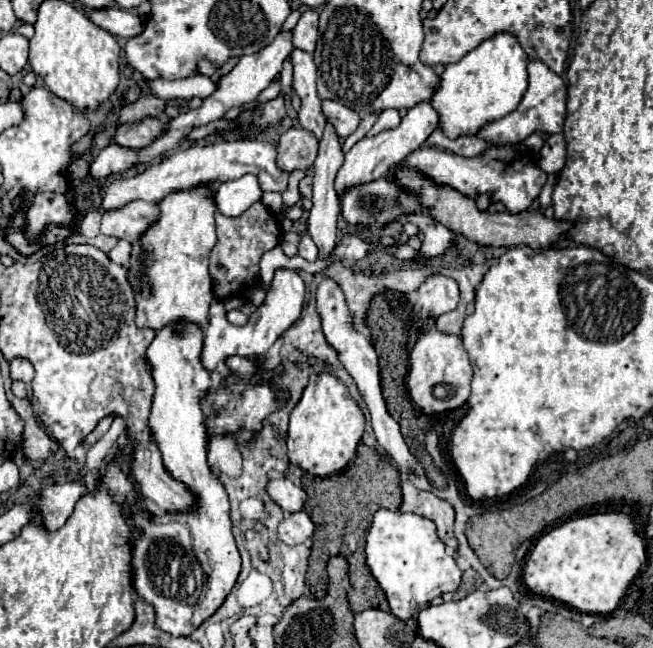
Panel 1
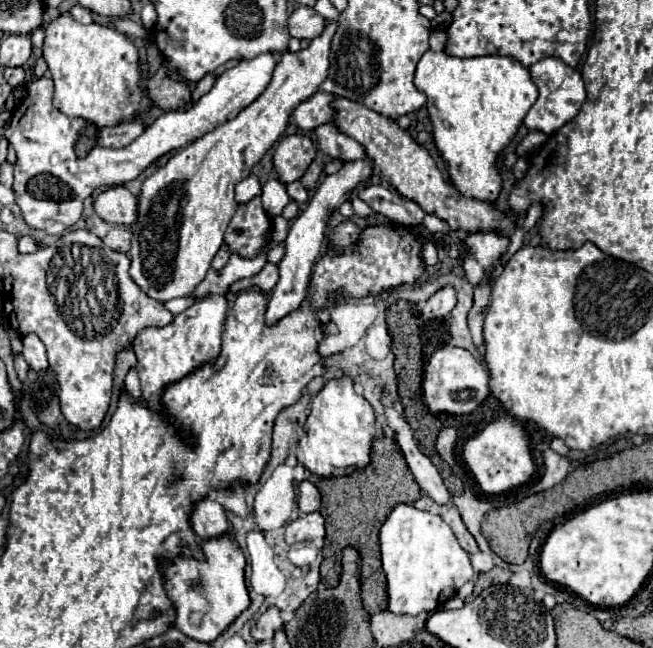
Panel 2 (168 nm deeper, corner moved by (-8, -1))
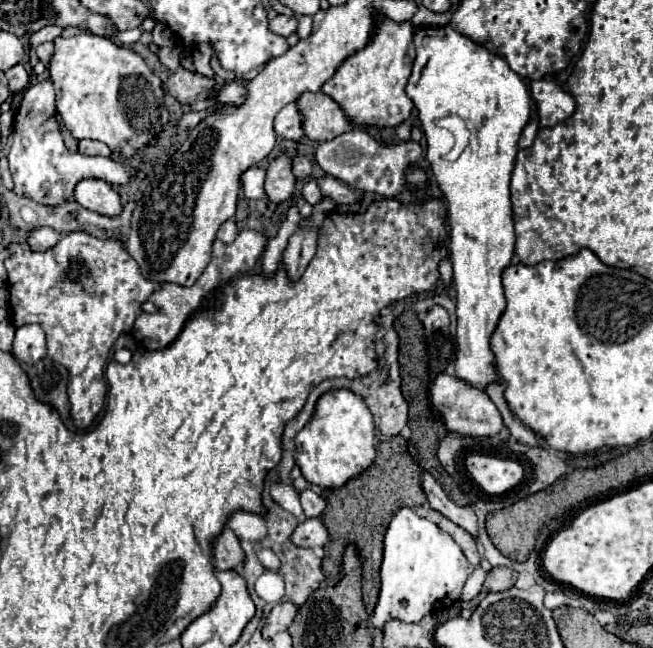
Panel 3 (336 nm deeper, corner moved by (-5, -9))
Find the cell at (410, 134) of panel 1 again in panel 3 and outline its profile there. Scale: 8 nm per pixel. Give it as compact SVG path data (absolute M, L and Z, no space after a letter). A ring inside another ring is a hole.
M323 198L323 202L313 208L313 214L307 220L303 220L297 232L289 238L287 250L283 252L283 264L293 280L297 280L311 262L317 248L317 226L321 226L325 214L333 210L333 202L329 202L329 198Z

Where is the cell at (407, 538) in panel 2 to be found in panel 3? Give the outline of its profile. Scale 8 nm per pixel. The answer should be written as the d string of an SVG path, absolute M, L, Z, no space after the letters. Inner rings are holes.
M401 508L393 516L385 534L381 592L371 614L373 626L383 630L383 626L395 618L401 622L419 622L435 610L449 608L459 600L463 584L471 572L473 566L447 532L427 518L417 516L413 508Z

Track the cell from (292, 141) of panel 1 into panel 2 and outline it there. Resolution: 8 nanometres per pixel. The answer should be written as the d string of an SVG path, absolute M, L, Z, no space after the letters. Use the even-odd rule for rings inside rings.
M294 134L278 142L274 152L274 170L282 184L296 182L304 176L312 160L316 158L316 146L308 136Z

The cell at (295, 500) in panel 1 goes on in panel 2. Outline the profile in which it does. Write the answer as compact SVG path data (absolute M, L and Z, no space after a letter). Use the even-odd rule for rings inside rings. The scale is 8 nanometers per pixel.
M304 480L304 482L298 484L298 508L300 508L300 512L304 512L304 514L316 512L316 510L320 508L320 492L318 492L318 488L316 488L312 482L308 482L308 480Z

